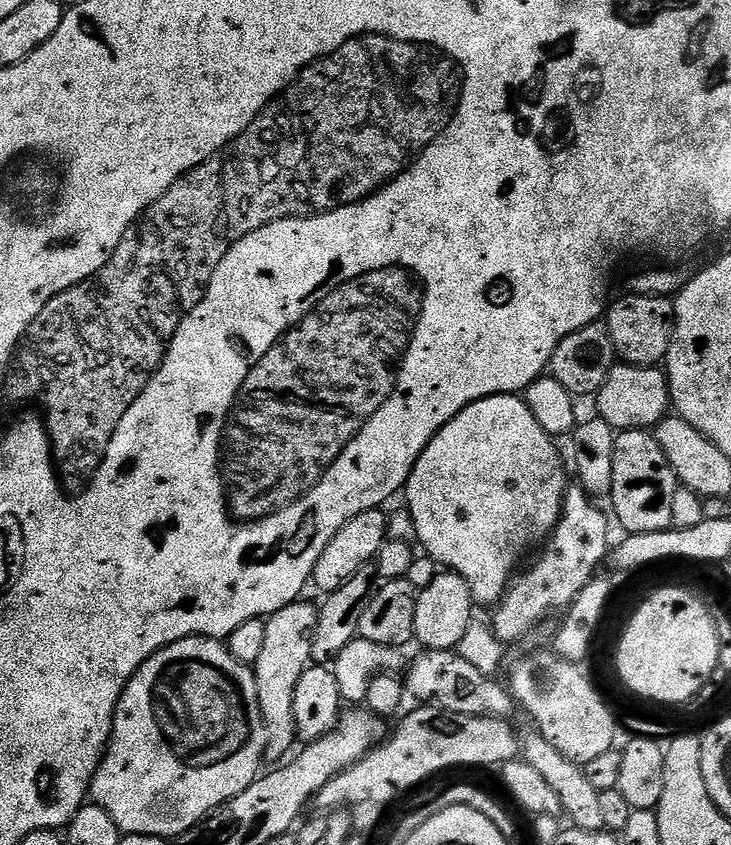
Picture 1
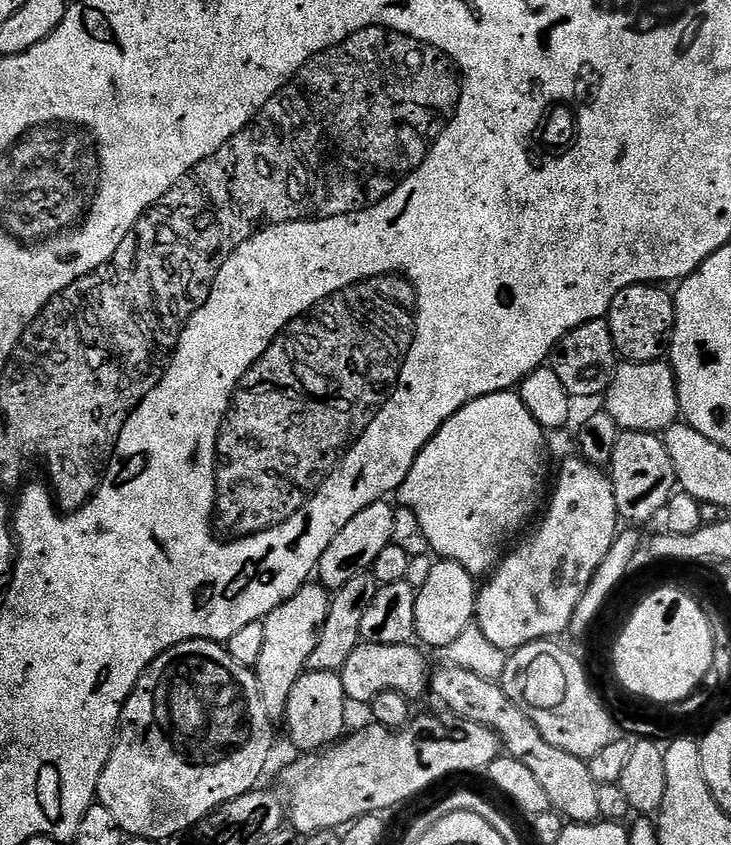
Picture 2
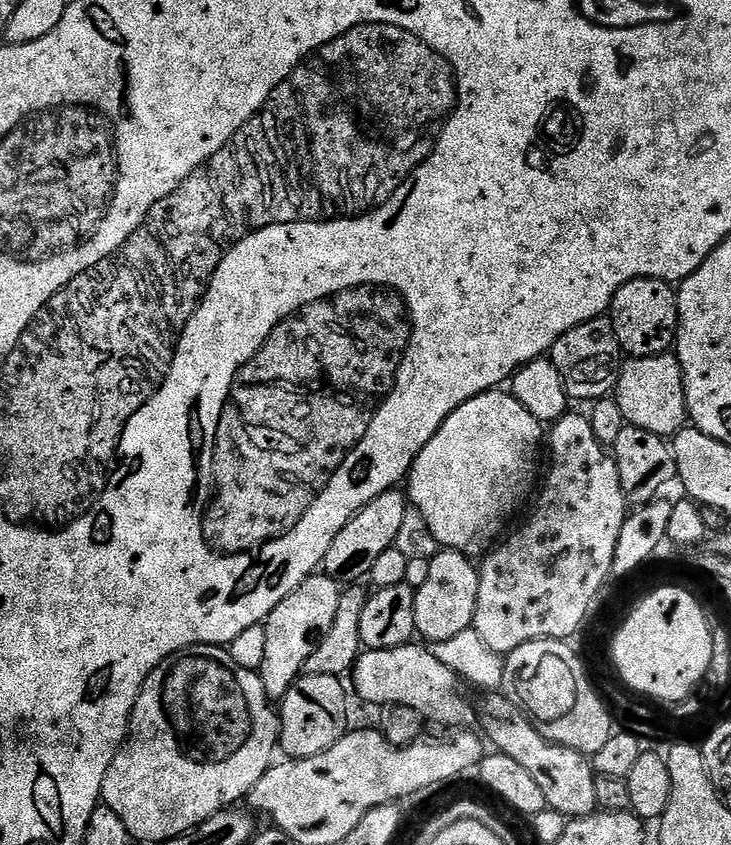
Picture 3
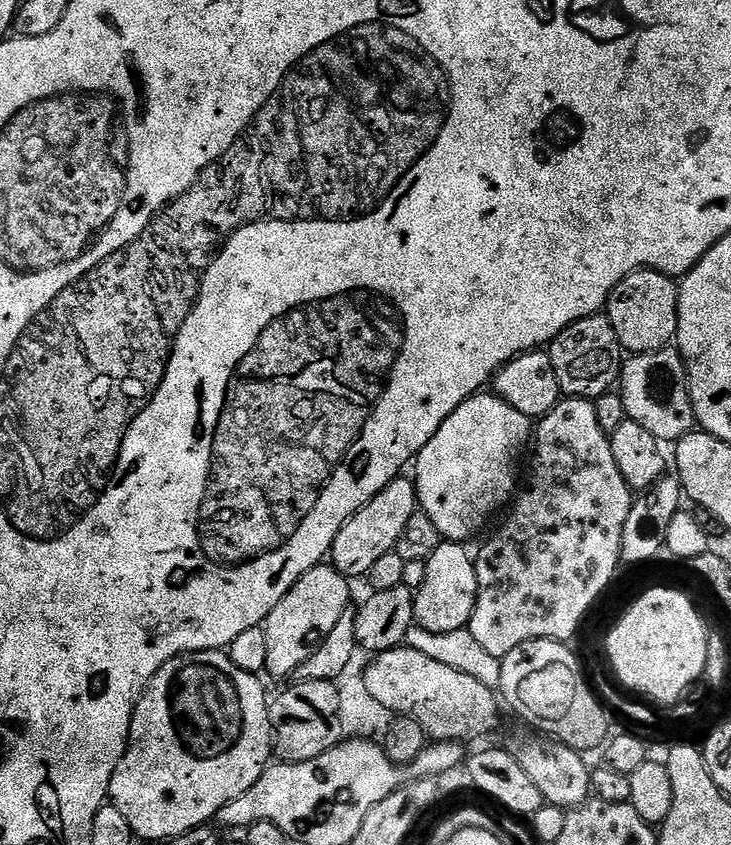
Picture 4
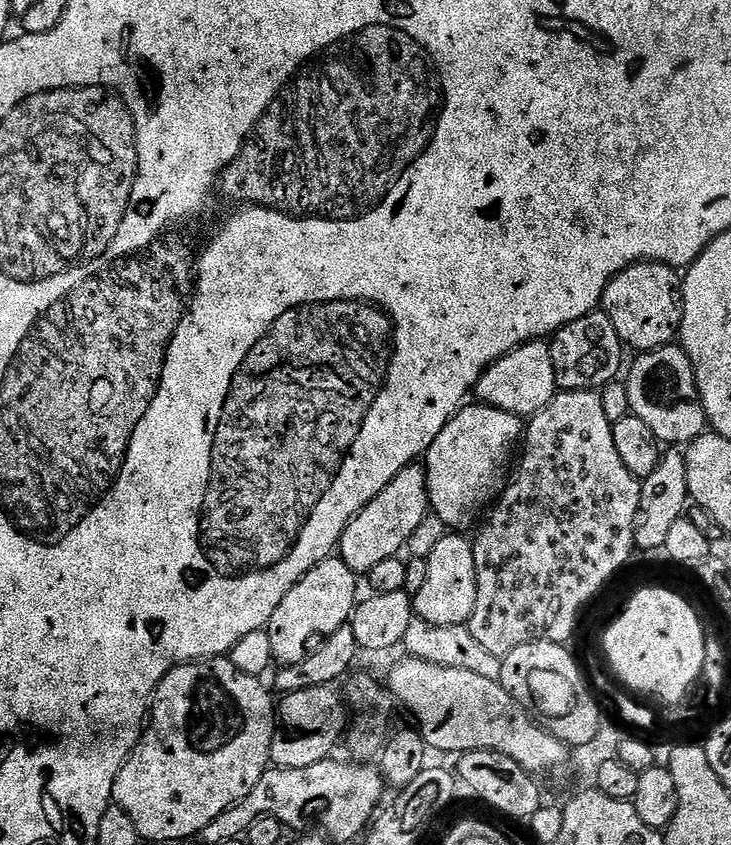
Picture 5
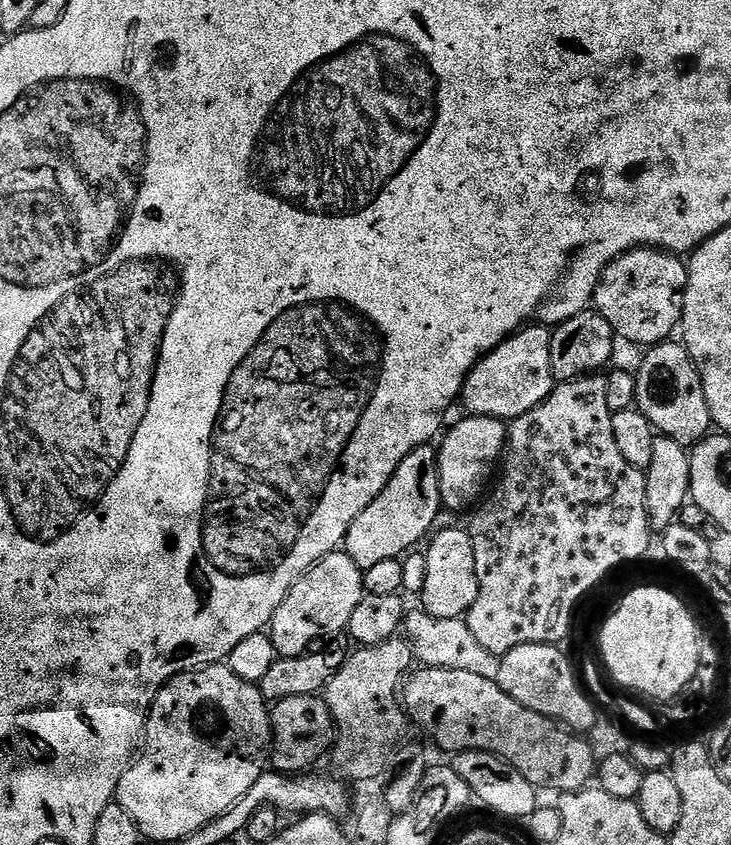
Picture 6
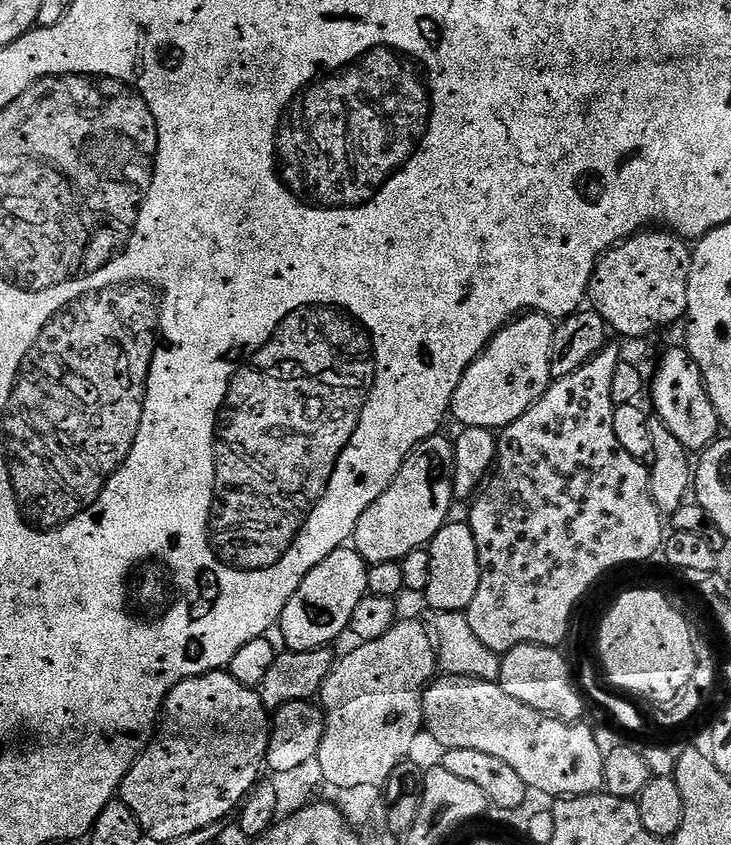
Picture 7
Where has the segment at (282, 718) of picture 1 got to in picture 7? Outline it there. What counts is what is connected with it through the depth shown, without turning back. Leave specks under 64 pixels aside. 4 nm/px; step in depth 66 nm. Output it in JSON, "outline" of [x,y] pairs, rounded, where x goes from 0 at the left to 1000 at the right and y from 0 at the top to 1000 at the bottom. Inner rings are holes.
{"outline":[[[472,646],[457,651],[408,693],[408,698],[391,712],[380,735],[380,749],[389,756],[387,766],[395,772],[447,767],[469,748],[477,747],[484,721],[495,712],[503,699],[503,673],[497,660],[487,654],[486,647]]]}

